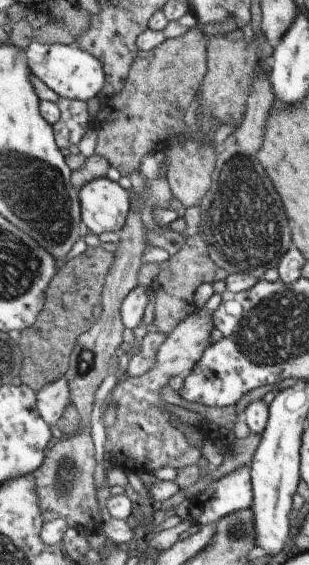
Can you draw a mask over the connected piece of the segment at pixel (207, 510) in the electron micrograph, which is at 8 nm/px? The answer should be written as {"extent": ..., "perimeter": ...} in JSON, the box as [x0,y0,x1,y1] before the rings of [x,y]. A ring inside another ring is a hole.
{"extent":[188,465,253,526],"perimeter":[[[251,465],[214,481],[192,499],[188,517],[202,526],[217,524],[233,512],[253,506],[253,470]]]}

